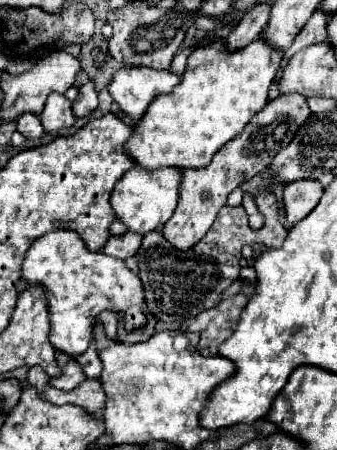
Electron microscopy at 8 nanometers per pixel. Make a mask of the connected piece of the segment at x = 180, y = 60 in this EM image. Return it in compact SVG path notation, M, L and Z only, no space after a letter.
M190 47L184 49L184 51L180 51L180 53L174 57L174 61L172 61L172 65L170 65L170 71L182 77L182 73L184 73L184 69L186 69L186 59L188 59L188 55L190 55Z

